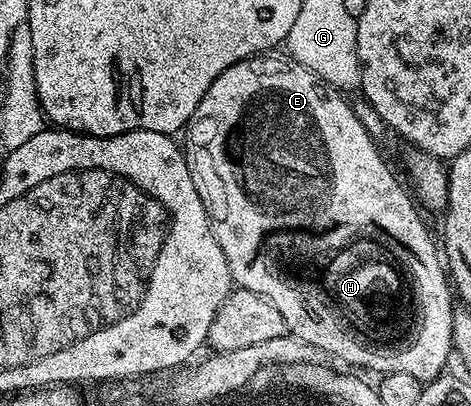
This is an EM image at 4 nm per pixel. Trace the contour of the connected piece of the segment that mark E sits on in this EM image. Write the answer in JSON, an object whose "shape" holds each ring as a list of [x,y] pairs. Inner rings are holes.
{"shape":[[[277,54],[248,56],[246,60],[235,62],[235,66],[223,70],[223,74],[219,74],[219,78],[211,82],[211,90],[203,94],[203,102],[199,102],[184,133],[186,136],[185,140],[183,139],[183,151],[187,170],[191,170],[191,182],[195,182],[195,190],[199,190],[199,202],[203,202],[205,213],[209,215],[211,230],[227,258],[227,266],[233,276],[234,285],[237,288],[251,290],[260,296],[266,296],[275,306],[275,310],[283,314],[288,335],[294,336],[298,341],[302,340],[318,353],[326,352],[327,355],[334,356],[345,364],[354,364],[357,368],[370,368],[371,371],[377,372],[376,374],[387,372],[411,374],[423,382],[437,379],[446,371],[450,357],[454,355],[453,313],[455,311],[455,294],[451,289],[451,281],[438,243],[436,246],[428,228],[421,221],[414,197],[410,193],[410,197],[405,193],[405,188],[397,181],[396,174],[389,169],[388,162],[381,157],[381,152],[377,149],[378,141],[369,136],[363,122],[359,122],[352,103],[348,99],[345,101],[341,97],[344,95],[338,89],[321,79],[307,66],[300,64],[298,60],[285,54],[273,55]],[[353,236],[377,236],[377,240],[385,240],[389,248],[397,248],[397,256],[405,260],[405,272],[409,272],[409,304],[417,308],[417,316],[413,316],[413,324],[405,324],[405,328],[397,328],[397,332],[393,332],[393,336],[389,336],[385,344],[373,344],[369,336],[361,336],[361,332],[353,332],[353,328],[349,328],[349,324],[345,324],[345,320],[341,320],[341,316],[337,316],[337,312],[329,308],[329,300],[325,300],[325,296],[321,296],[317,288],[305,288],[305,284],[297,284],[297,280],[289,280],[289,276],[281,276],[281,260],[289,260],[289,252],[325,252],[325,248],[337,248],[337,244],[345,244],[345,240],[353,240]]]}

